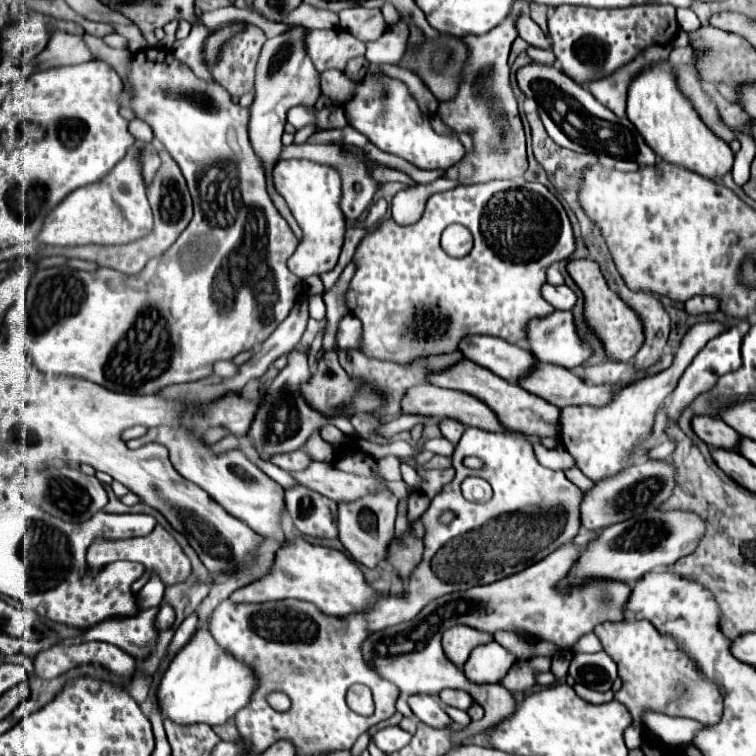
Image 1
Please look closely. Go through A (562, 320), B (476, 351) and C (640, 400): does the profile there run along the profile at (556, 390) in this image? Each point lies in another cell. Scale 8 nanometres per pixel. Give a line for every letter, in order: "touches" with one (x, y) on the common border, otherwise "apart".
A: touches (556, 364)
B: touches (527, 372)
C: touches (594, 405)

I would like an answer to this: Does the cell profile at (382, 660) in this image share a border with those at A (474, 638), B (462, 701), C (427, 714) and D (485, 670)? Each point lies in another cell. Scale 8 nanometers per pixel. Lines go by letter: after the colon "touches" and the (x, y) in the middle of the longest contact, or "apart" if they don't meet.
A: touches (468, 626)
B: touches (459, 689)
C: touches (423, 694)
D: touches (473, 682)

